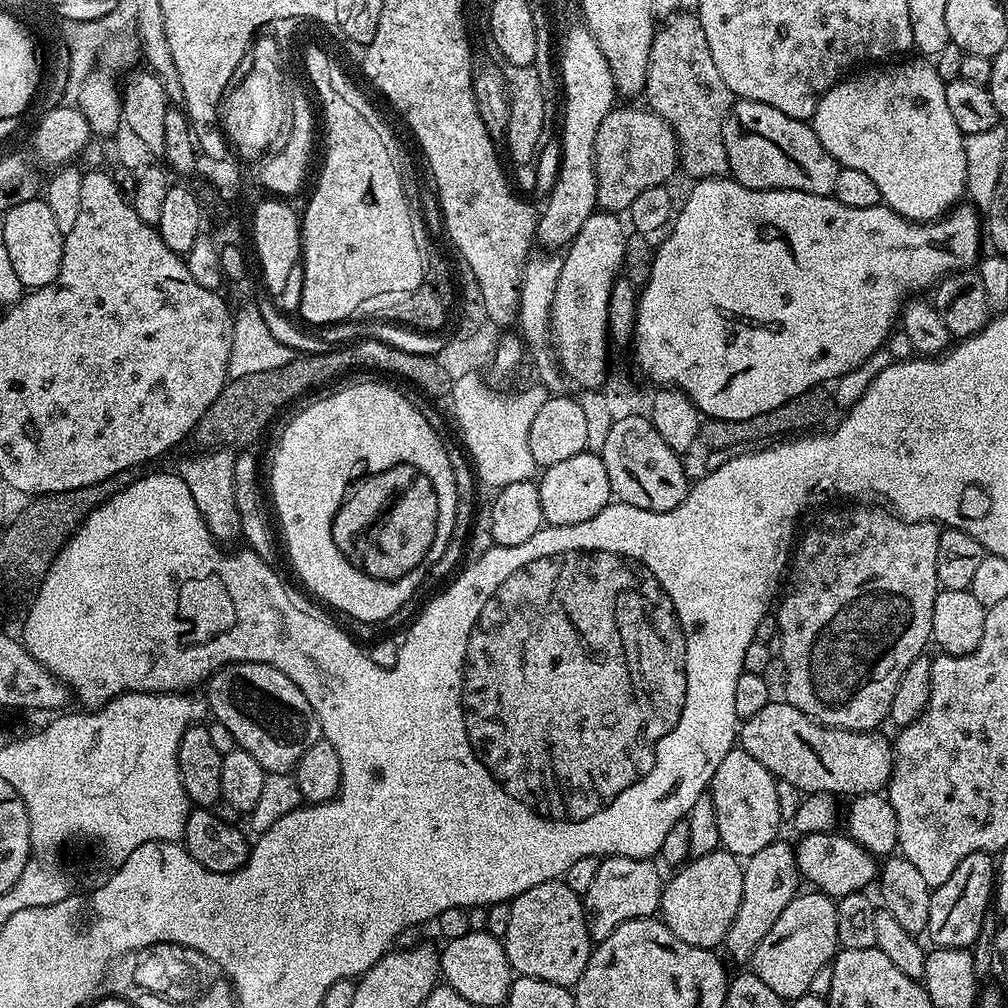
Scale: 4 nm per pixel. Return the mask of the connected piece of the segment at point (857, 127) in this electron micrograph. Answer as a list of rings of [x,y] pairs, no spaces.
[[[924,58],[915,59],[876,66],[873,72],[841,79],[820,97],[810,123],[818,134],[818,142],[826,146],[841,168],[862,170],[862,174],[873,180],[887,207],[907,220],[927,222],[939,220],[957,207],[965,195],[968,186],[965,135],[958,130],[958,122],[954,122],[946,106],[946,82],[938,74],[935,63]]]

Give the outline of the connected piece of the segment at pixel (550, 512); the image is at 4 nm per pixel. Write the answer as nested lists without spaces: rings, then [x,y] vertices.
[[[585,450],[574,454],[574,458],[565,458],[555,466],[543,469],[539,473],[540,497],[542,498],[542,514],[545,525],[574,526],[578,522],[586,522],[594,518],[613,499],[610,478],[606,474],[606,466],[595,451]]]

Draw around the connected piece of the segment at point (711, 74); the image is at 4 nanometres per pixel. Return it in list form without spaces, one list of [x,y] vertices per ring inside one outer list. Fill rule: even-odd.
[[[681,10],[659,25],[650,46],[643,99],[647,107],[676,131],[680,148],[679,167],[693,181],[715,180],[729,175],[724,141],[724,120],[734,103],[732,91],[722,82],[700,17],[692,10]]]

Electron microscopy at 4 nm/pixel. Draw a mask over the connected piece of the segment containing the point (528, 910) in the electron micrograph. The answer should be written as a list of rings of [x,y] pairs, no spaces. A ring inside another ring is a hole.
[[[558,879],[542,882],[526,890],[521,896],[511,901],[511,905],[510,926],[506,926],[502,943],[513,973],[555,984],[575,986],[578,978],[582,978],[582,970],[586,970],[586,962],[591,958],[594,947],[581,897],[576,896],[574,890],[570,890],[570,886],[564,884],[563,879]]]

